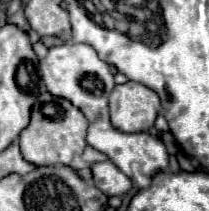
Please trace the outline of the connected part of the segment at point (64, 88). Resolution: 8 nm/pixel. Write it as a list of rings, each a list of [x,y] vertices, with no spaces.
[[[65,43],[59,47],[51,47],[47,57],[41,61],[41,75],[47,91],[53,97],[69,99],[77,109],[83,111],[83,115],[89,121],[87,129],[87,143],[95,147],[97,151],[105,153],[125,175],[133,175],[135,171],[141,171],[147,177],[153,177],[159,171],[165,171],[169,167],[167,149],[161,139],[151,137],[149,133],[121,133],[117,131],[109,121],[109,107],[107,99],[111,89],[115,87],[113,73],[109,71],[109,65],[101,61],[89,45],[81,43]]]

